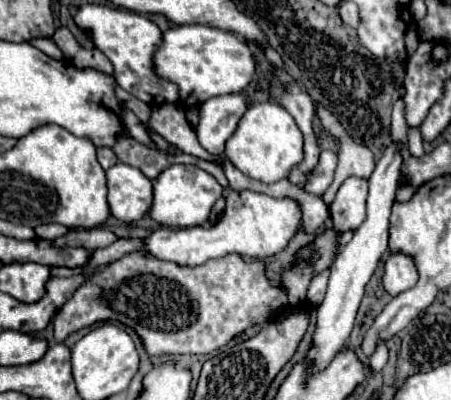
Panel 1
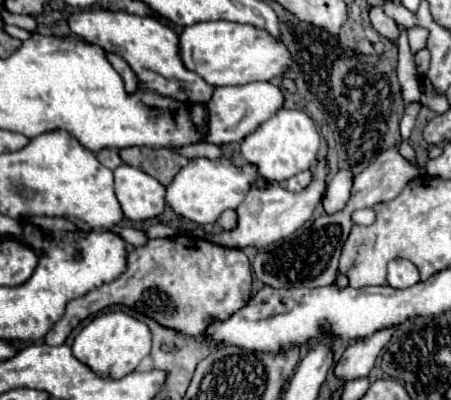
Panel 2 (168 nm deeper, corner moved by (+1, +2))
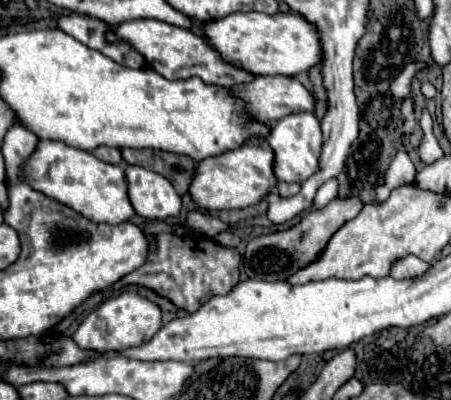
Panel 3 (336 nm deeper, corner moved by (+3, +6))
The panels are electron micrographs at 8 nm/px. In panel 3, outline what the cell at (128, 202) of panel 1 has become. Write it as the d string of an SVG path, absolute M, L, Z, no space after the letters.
M126 166L124 172L128 198L138 216L148 220L166 220L178 216L182 200L164 176L140 166Z

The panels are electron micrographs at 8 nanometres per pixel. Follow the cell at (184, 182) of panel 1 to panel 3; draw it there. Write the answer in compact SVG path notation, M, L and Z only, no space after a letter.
M244 144L236 150L228 150L196 162L194 176L188 186L188 194L194 206L208 212L220 212L230 208L246 208L260 202L276 186L272 158L274 154L264 144Z

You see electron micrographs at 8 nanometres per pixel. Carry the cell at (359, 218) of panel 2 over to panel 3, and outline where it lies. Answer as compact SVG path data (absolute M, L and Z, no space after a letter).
M398 150L386 172L386 184L376 190L372 204L382 204L394 188L398 188L402 184L412 184L414 178L416 178L416 166L410 160L410 154L406 150Z

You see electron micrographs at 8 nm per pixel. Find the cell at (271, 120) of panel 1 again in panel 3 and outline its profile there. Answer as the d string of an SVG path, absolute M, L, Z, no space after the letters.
M296 112L280 118L274 126L270 126L266 142L274 152L274 174L278 180L304 182L308 176L316 172L322 132L320 132L320 122L310 112Z

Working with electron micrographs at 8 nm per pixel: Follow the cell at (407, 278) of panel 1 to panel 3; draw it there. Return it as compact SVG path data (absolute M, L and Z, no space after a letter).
M406 256L406 258L400 258L392 264L392 270L390 270L390 276L396 278L396 280L406 280L406 278L416 278L420 274L426 272L426 268L430 268L428 262L416 258L416 256Z

